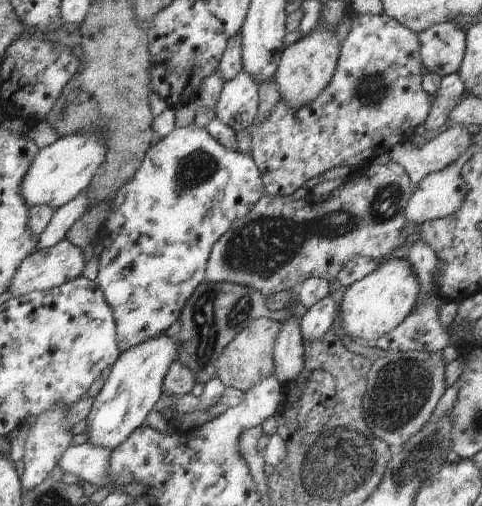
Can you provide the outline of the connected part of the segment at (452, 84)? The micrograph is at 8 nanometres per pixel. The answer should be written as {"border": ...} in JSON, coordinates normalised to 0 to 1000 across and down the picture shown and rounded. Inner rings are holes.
{"border":[[[927,146],[915,152],[913,178],[894,206],[894,223],[871,257],[911,255],[932,237],[940,213],[961,196],[965,170],[952,146]]]}

